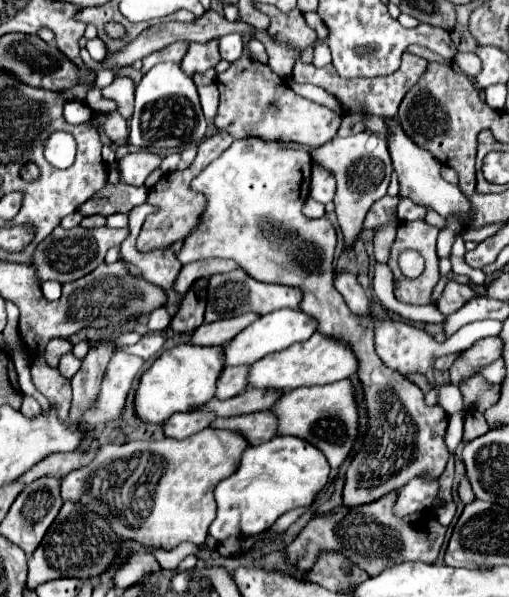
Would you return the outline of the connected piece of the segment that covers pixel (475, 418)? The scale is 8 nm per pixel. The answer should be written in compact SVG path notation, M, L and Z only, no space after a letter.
M467 410L465 412L465 434L463 434L463 442L471 442L475 440L477 436L485 434L489 430L485 418L481 412L477 410Z

